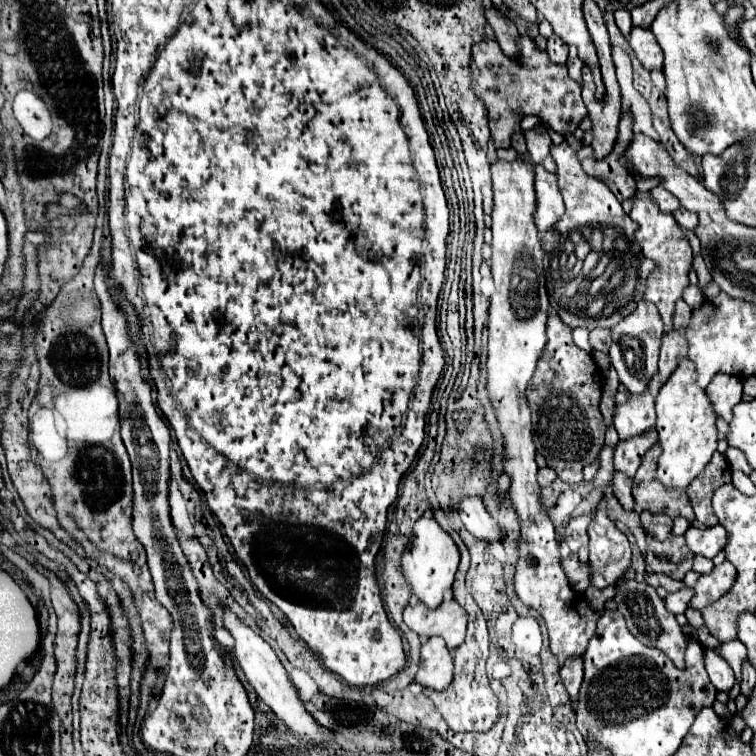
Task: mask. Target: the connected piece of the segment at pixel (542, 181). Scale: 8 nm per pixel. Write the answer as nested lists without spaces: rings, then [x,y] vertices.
[[[535,165],[535,191],[537,191],[537,217],[535,225],[539,233],[545,233],[553,227],[565,213],[563,197],[557,187],[557,175],[549,173],[545,167]]]

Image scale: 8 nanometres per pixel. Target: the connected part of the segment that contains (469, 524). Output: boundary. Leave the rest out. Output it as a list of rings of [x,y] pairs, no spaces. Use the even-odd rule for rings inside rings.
[[[469,497],[459,505],[459,515],[463,525],[471,535],[477,539],[491,543],[491,541],[503,541],[503,529],[499,523],[487,513],[483,501],[479,497]]]

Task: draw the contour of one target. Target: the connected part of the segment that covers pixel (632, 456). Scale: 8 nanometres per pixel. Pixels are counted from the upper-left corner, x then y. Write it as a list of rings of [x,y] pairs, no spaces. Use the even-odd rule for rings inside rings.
[[[657,431],[643,433],[641,437],[633,437],[629,441],[619,441],[615,447],[615,471],[625,473],[627,477],[635,477],[643,455],[657,443]]]

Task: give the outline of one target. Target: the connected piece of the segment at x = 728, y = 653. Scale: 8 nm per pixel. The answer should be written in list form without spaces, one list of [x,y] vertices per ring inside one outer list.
[[[733,639],[729,643],[723,643],[721,647],[721,657],[731,665],[731,669],[735,671],[737,681],[741,681],[741,663],[747,657],[747,649],[739,639]]]

